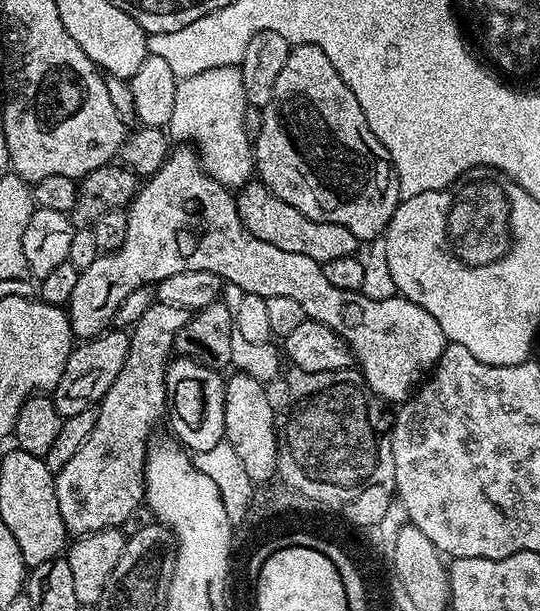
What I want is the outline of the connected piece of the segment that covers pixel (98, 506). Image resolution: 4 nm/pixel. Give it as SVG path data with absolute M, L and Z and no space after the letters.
M155 300L129 330L128 359L124 359L124 367L120 375L116 375L116 383L108 387L97 406L96 427L92 427L88 443L84 443L84 447L80 447L80 451L76 451L76 455L72 455L68 463L64 463L64 467L54 478L56 503L60 503L60 519L64 519L67 534L81 535L125 526L128 515L132 515L132 511L136 511L136 507L143 504L146 496L146 450L150 448L152 434L155 432L153 429L157 427L161 417L163 420L168 409L166 367L172 357L174 341L178 338L179 331L190 322L191 316L189 309Z

